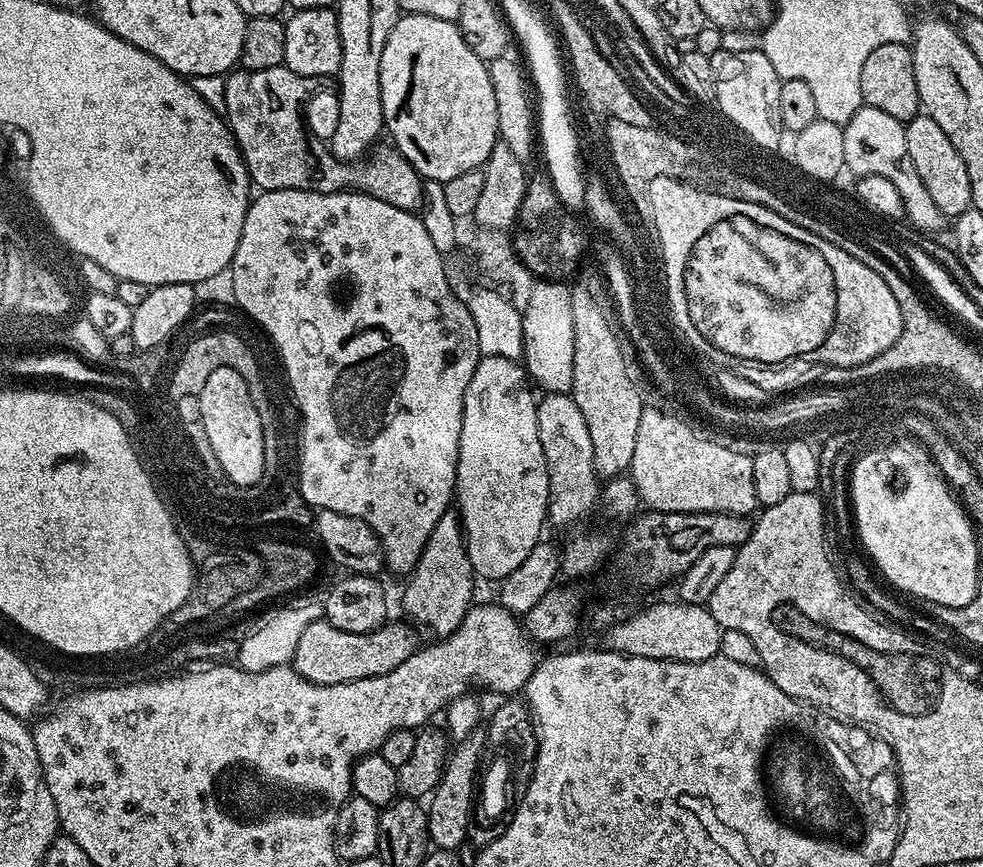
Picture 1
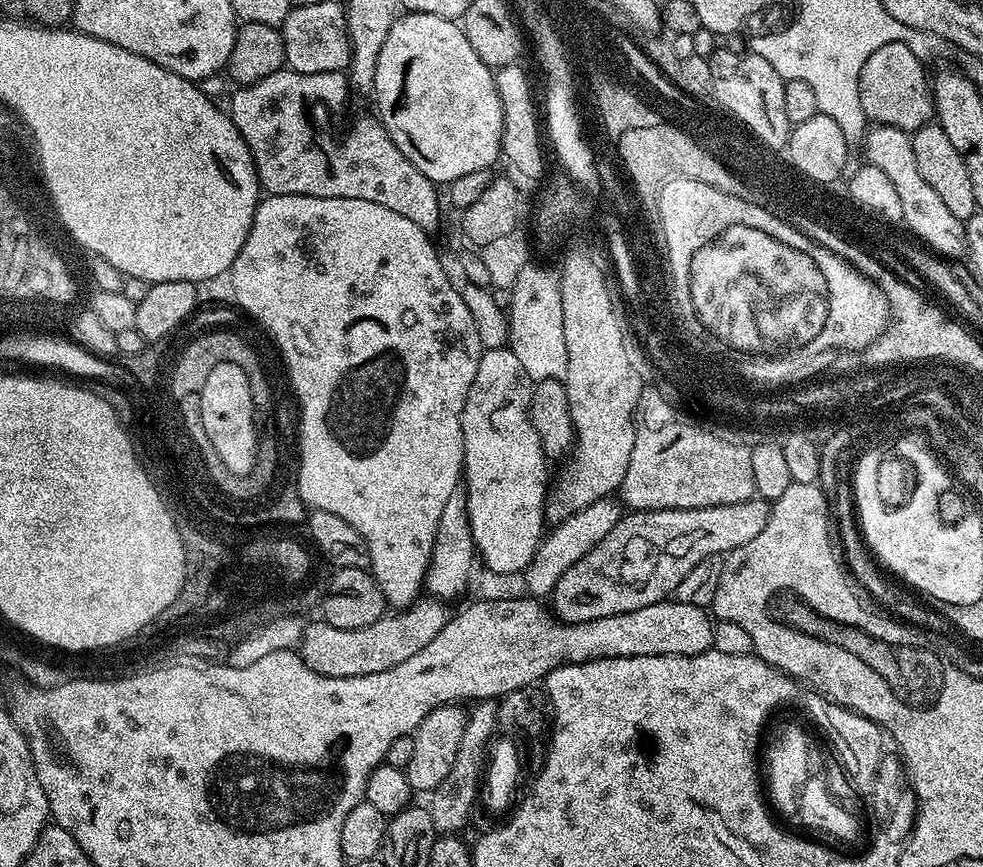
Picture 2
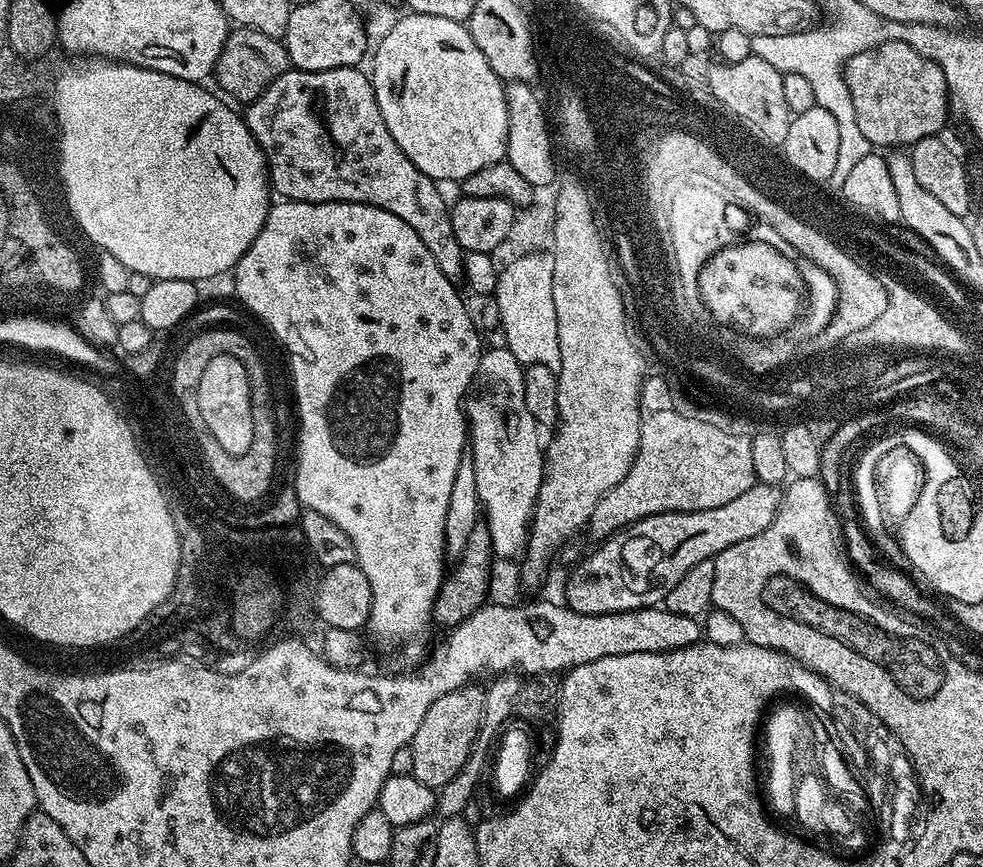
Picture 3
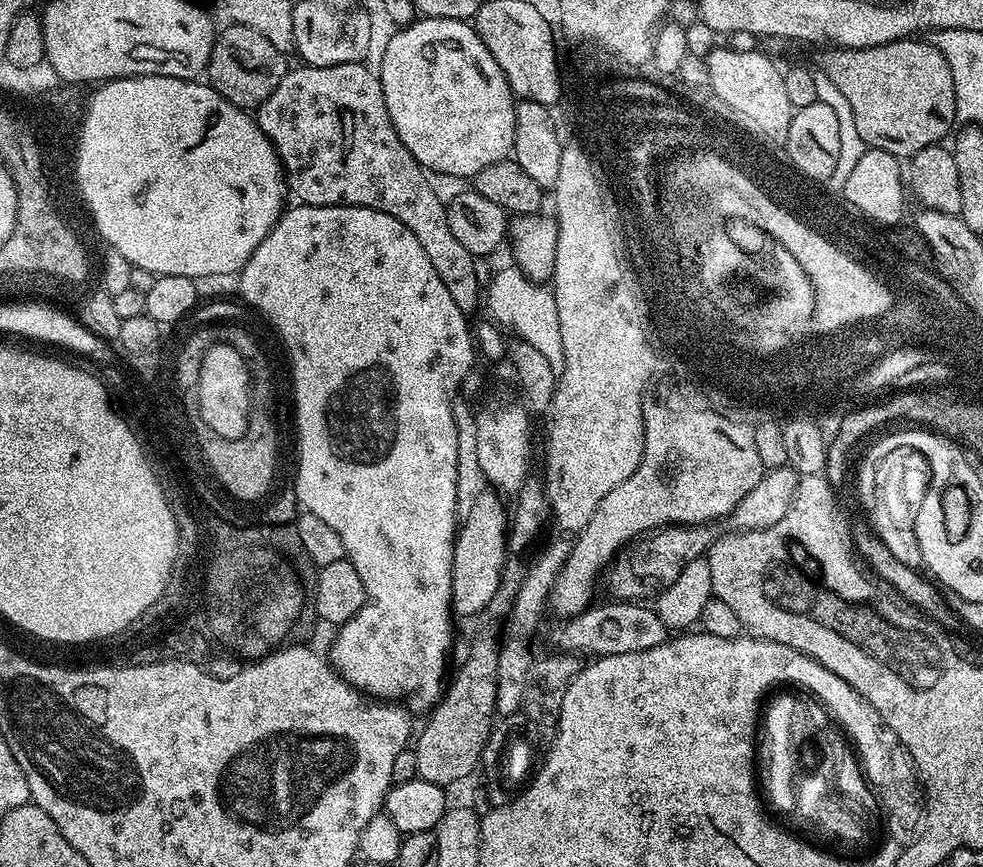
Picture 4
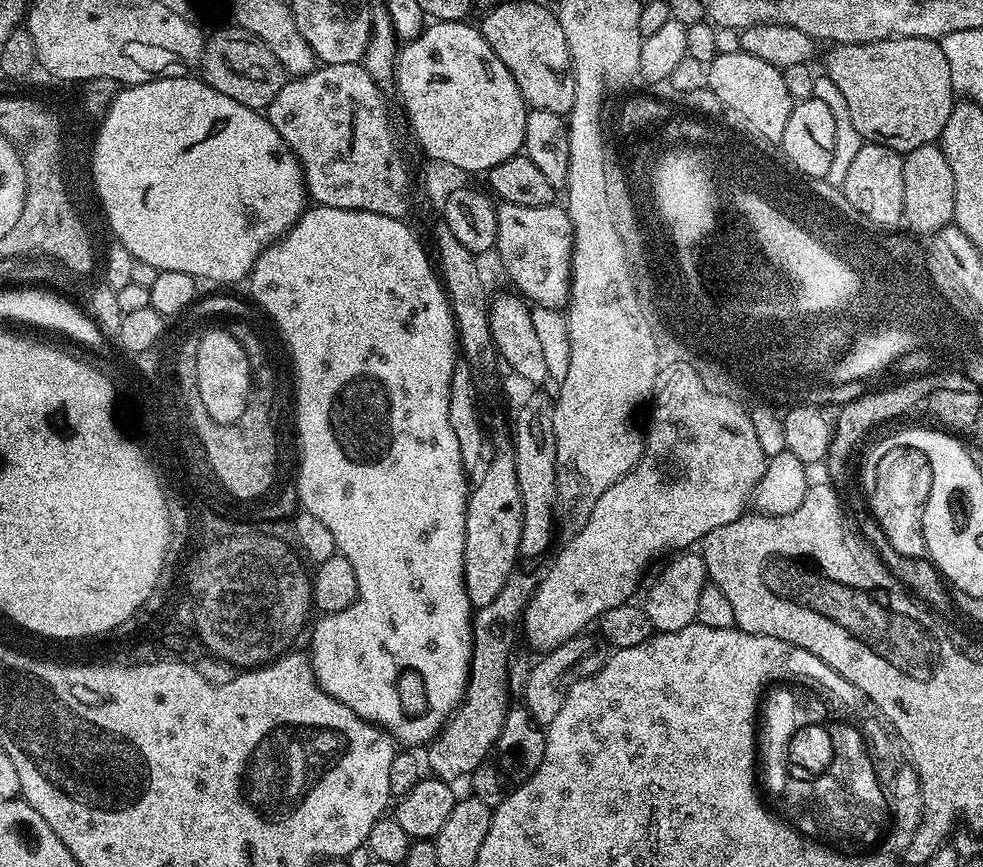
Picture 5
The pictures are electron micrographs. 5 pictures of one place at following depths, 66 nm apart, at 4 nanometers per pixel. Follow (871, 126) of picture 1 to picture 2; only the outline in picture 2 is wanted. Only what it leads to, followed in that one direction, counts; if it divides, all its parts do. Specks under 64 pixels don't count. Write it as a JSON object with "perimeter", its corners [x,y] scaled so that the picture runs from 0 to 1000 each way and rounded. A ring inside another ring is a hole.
{"perimeter":[[[887,145],[880,151],[877,163],[879,170],[878,183],[884,189],[893,191],[905,205],[914,228],[918,233],[919,262],[923,264],[937,283],[943,284],[952,295],[965,298],[980,296],[983,292],[983,265],[981,255],[970,251],[954,223],[938,206],[938,200],[934,197],[934,190],[930,182],[930,168],[925,153],[909,145]]]}

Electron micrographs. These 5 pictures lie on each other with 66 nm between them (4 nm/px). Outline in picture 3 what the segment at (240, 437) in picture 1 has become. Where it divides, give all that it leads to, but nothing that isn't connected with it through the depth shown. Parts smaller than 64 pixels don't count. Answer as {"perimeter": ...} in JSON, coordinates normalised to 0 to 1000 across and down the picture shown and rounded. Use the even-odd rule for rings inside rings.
{"perimeter":[[[222,411],[215,413],[205,429],[201,441],[201,467],[205,484],[211,496],[218,503],[223,513],[228,512],[229,519],[244,521],[244,517],[252,517],[252,503],[256,503],[256,489],[252,489],[252,465],[255,464],[255,441],[251,434],[250,423],[240,413]]]}

